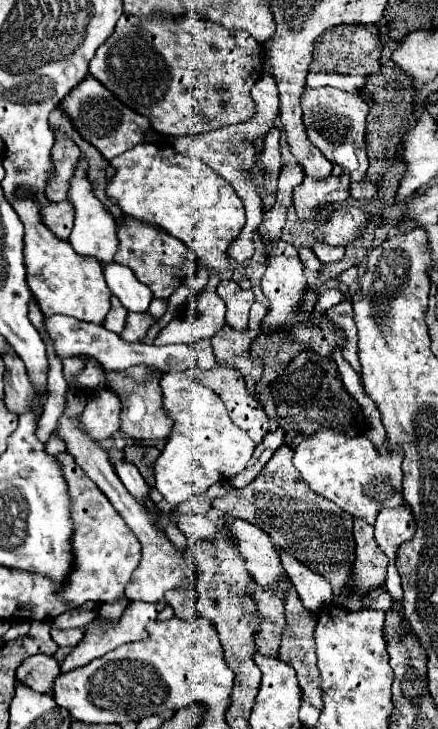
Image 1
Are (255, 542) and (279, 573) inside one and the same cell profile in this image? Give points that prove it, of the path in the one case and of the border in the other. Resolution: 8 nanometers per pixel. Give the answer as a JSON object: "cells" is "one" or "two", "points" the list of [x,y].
{"cells":"one","points":[[273,556]]}

